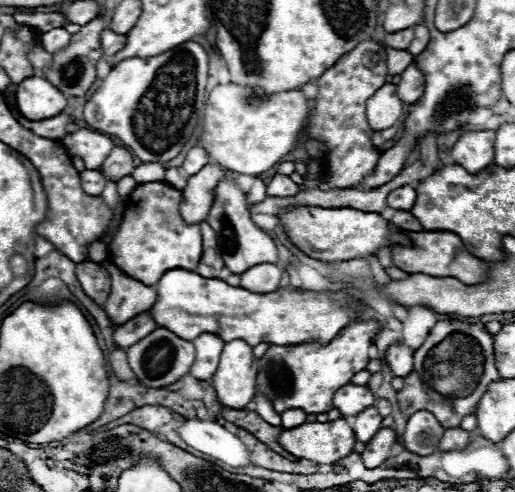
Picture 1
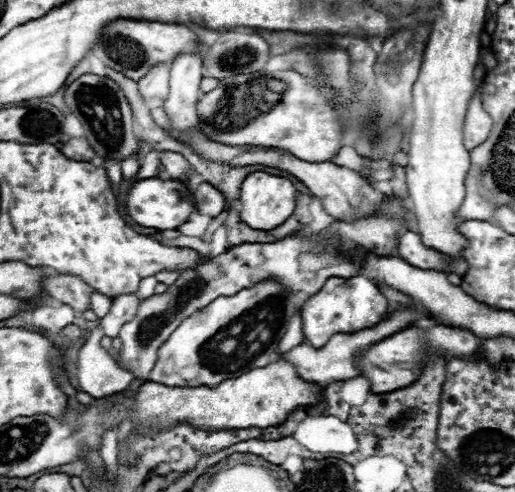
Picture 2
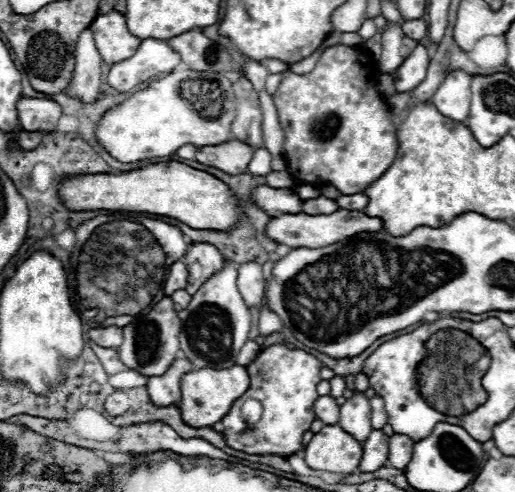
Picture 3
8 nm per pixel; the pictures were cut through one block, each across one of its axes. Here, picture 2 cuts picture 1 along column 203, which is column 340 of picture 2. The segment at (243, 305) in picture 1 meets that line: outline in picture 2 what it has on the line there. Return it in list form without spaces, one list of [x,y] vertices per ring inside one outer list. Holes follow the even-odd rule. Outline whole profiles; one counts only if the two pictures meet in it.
[[[330,276],[326,284],[318,290],[318,294],[310,296],[302,310],[302,330],[310,346],[322,348],[334,334],[354,334],[366,328],[374,328],[378,322],[382,322],[388,314],[388,300],[378,290],[374,282],[370,282],[364,276],[350,276],[350,278],[338,278]]]

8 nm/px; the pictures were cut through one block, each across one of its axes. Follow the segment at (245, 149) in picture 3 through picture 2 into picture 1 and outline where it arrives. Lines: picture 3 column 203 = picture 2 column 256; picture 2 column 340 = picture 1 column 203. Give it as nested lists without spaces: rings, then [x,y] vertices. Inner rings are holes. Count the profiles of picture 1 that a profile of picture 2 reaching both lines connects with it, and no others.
[[[206,164],[200,172],[188,178],[186,188],[182,190],[182,204],[180,204],[180,216],[184,222],[196,224],[206,220],[208,210],[214,202],[214,188],[224,176],[226,176],[224,170]]]

